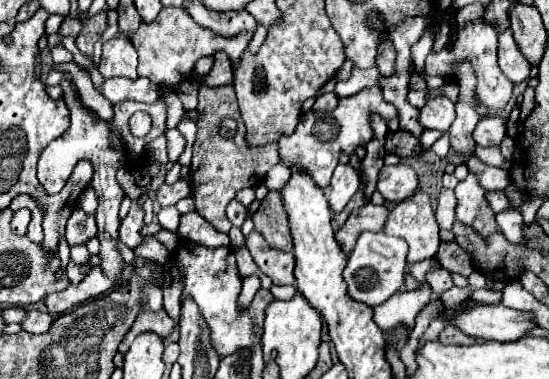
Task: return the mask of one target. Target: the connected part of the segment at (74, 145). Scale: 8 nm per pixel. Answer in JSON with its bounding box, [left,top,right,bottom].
[37,82,125,284]

